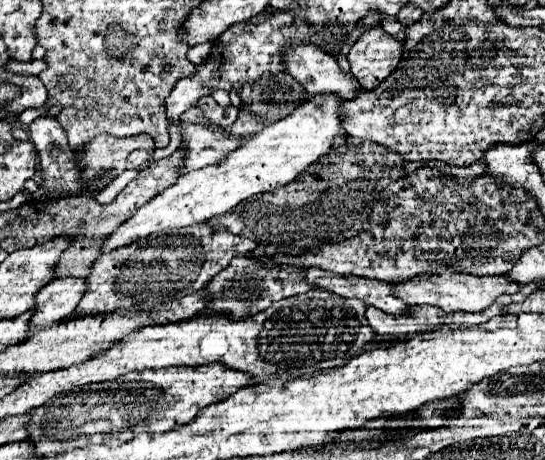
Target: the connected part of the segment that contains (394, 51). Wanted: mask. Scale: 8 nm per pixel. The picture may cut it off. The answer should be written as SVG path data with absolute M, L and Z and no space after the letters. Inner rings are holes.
M381 27L367 29L351 47L347 59L353 77L363 87L375 89L385 81L399 65L403 55L403 41L387 35Z

